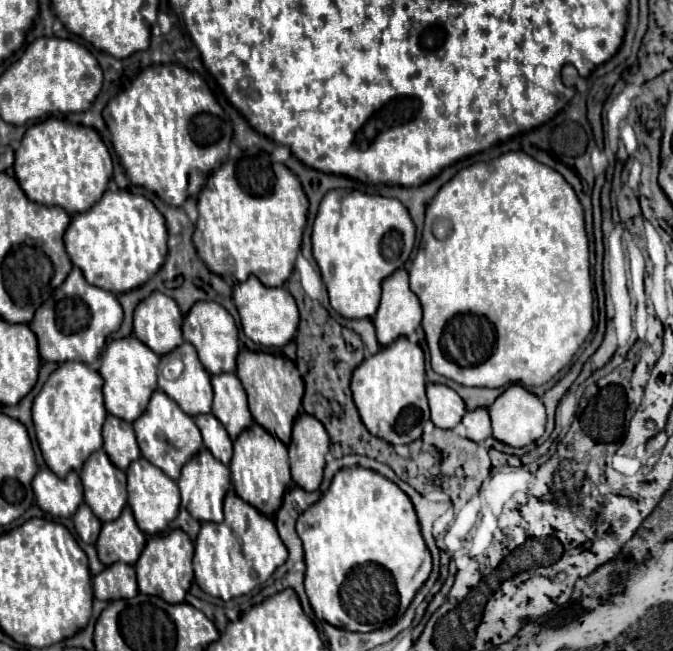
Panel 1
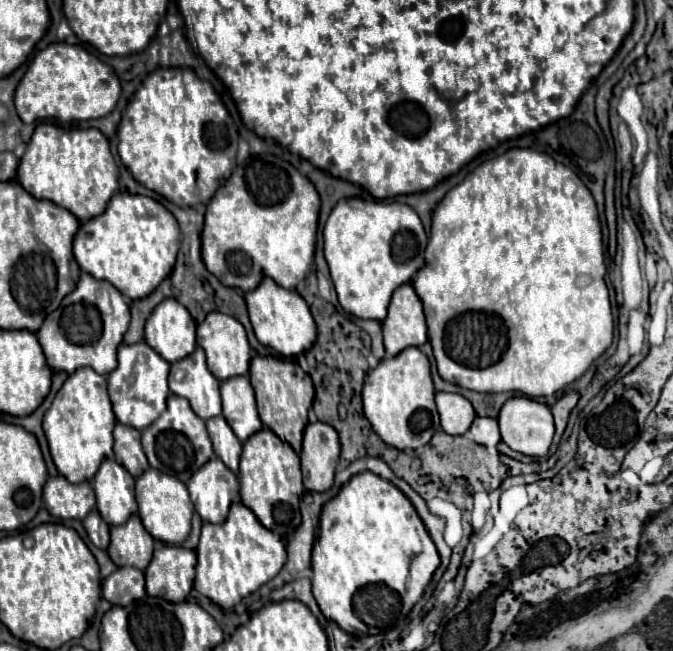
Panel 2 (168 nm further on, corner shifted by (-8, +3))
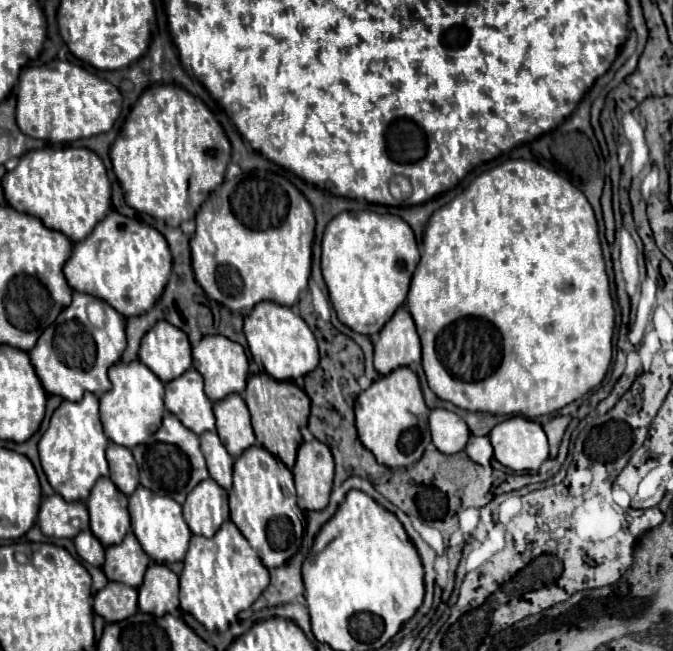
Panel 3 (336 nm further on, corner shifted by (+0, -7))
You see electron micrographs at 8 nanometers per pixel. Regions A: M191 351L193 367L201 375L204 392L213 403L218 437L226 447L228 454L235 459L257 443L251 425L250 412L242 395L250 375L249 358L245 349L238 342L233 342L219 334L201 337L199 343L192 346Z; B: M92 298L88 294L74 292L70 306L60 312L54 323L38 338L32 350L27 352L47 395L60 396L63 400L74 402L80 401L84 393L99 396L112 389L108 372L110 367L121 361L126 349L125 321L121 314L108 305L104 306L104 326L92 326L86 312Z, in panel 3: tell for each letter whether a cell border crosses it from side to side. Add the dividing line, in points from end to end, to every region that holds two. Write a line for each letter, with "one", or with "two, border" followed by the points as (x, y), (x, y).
A: two, border (241, 394), (229, 393), (213, 403)
B: one

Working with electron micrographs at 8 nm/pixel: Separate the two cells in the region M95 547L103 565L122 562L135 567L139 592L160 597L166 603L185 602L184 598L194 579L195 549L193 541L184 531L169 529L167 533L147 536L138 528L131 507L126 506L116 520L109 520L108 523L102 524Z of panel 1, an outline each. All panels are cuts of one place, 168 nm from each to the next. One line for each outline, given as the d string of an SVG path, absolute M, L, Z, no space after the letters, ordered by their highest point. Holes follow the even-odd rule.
M126 506L116 520L102 524L95 547L103 565L122 562L133 566L146 543L147 535L138 528L131 507Z
M180 529L167 533L147 536L144 550L140 552L135 567L139 592L164 599L166 603L185 602L186 593L191 588L194 579L193 556L194 544L187 533Z

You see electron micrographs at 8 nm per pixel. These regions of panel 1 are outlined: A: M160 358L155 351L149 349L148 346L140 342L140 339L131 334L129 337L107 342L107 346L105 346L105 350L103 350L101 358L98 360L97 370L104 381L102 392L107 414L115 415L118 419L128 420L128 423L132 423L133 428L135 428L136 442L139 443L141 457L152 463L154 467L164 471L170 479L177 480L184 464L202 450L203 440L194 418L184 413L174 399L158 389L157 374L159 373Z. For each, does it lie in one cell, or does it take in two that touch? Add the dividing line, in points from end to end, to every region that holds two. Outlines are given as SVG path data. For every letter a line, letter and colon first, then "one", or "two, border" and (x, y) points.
A: two, border (158, 390), (149, 398), (143, 413), (132, 423)

